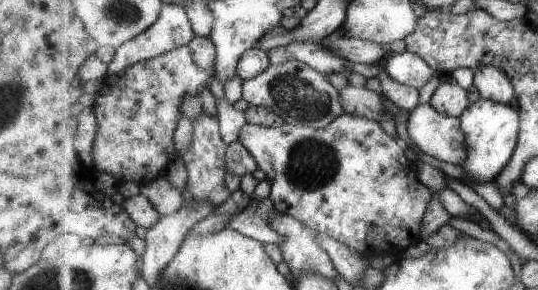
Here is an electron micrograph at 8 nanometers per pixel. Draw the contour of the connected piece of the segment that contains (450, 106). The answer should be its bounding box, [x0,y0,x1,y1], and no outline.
[431,79,471,118]

